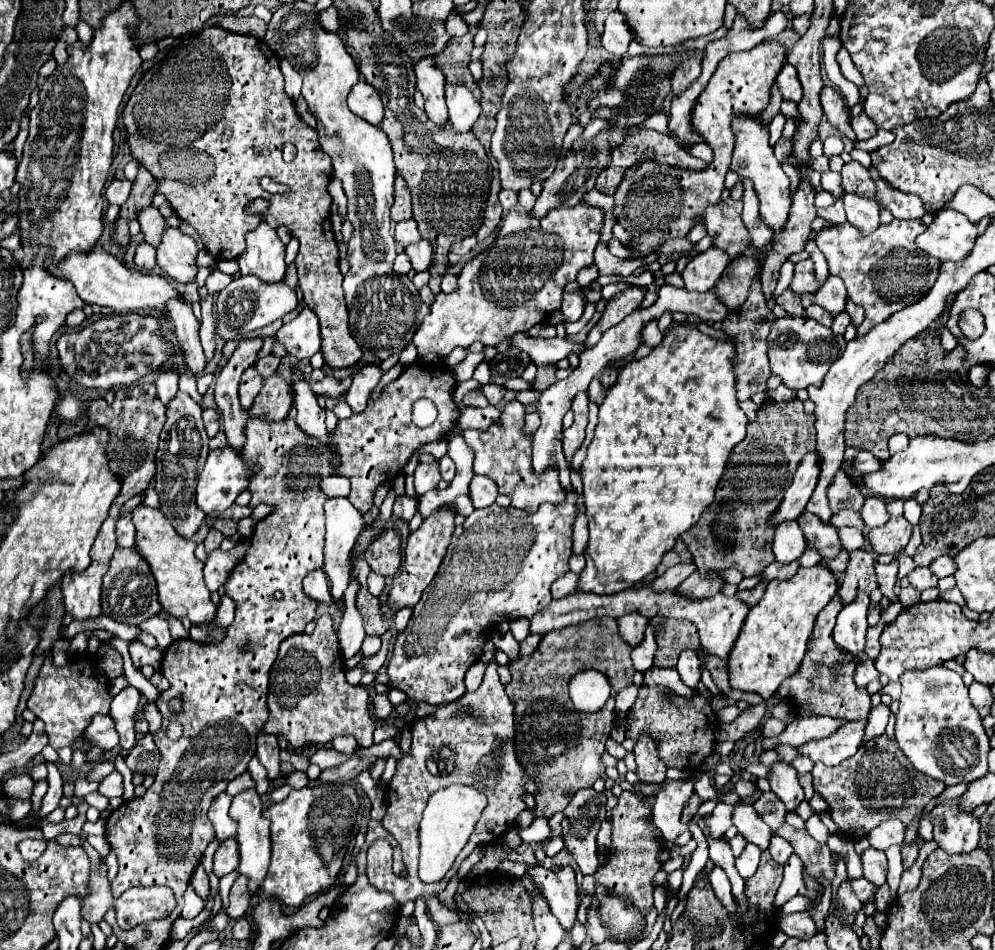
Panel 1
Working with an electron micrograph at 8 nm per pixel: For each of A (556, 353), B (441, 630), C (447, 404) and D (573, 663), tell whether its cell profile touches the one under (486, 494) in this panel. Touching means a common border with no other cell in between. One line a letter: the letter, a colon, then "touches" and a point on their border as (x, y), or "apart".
A: apart
B: touches (486, 506)
C: apart
D: apart

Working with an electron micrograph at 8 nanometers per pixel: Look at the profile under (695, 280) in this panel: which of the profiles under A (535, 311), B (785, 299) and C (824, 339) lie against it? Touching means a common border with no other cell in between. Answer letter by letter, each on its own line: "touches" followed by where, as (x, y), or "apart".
A: apart
B: apart
C: apart

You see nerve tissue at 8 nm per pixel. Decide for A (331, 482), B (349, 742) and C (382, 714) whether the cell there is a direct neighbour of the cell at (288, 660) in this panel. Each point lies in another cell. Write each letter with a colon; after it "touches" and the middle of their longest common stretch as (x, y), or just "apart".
A: apart
B: touches (347, 735)
C: touches (372, 708)

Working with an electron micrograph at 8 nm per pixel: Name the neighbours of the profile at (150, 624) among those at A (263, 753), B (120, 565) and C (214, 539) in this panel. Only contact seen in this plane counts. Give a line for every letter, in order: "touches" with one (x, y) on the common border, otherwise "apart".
A: apart
B: touches (147, 618)
C: apart

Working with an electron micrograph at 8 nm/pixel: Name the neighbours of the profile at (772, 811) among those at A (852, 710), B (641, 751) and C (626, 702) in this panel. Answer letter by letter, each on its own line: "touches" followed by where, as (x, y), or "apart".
A: apart
B: apart
C: apart

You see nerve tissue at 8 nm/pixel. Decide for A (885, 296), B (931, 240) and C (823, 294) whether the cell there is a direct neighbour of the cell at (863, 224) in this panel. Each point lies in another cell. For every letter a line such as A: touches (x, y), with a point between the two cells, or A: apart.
A: touches (859, 229)
B: apart
C: apart

